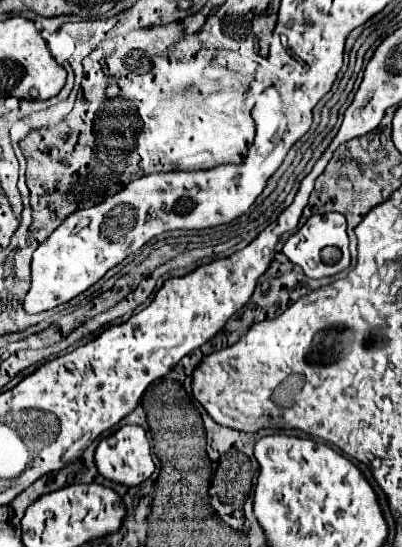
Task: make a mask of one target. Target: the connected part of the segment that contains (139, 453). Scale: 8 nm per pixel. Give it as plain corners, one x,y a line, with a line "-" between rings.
121,426
115,434
103,438
99,442
99,446
95,450
95,466
97,466
99,474
111,482
117,482
123,486
139,486
155,470
149,448
151,446
149,446
147,434
141,426

